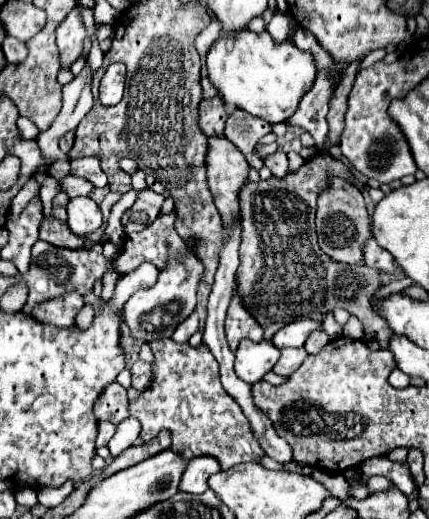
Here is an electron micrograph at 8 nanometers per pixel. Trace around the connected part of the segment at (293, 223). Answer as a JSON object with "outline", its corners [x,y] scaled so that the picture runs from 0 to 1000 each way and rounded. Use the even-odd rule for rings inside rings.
{"outline":[[[737,299],[727,310],[713,310],[695,333],[671,333],[662,345],[629,341],[601,353],[573,353],[573,364],[564,364],[559,376],[564,468],[559,511],[550,522],[550,565],[564,572],[564,588],[578,603],[611,630],[620,657],[690,615],[718,611],[751,618],[765,599],[797,592],[844,618],[853,645],[867,645],[886,669],[904,669],[914,638],[862,592],[867,568],[890,553],[881,518],[853,511],[830,518],[802,507],[769,507],[741,476],[732,441],[737,383],[741,368],[760,360],[765,337],[825,345],[797,310]]]}

